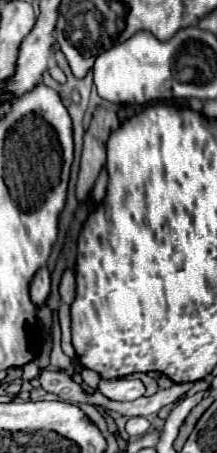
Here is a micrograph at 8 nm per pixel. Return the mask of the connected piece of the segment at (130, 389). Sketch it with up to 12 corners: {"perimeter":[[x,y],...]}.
{"perimeter":[[100,379],[98,391],[110,401],[144,395],[138,379]]}

